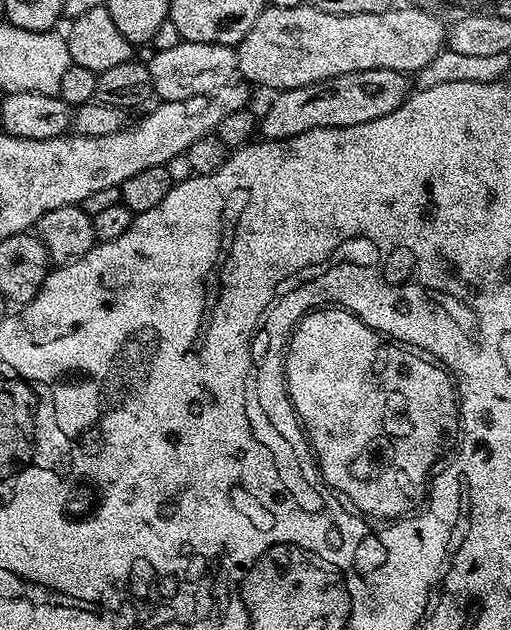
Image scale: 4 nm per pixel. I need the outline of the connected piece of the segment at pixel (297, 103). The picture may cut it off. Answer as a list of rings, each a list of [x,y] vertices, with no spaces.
[[[364,69],[340,73],[340,77],[277,92],[270,108],[260,115],[260,135],[262,139],[291,139],[312,129],[364,125],[364,121],[376,121],[376,117],[395,111],[411,91],[412,83],[405,71]]]

